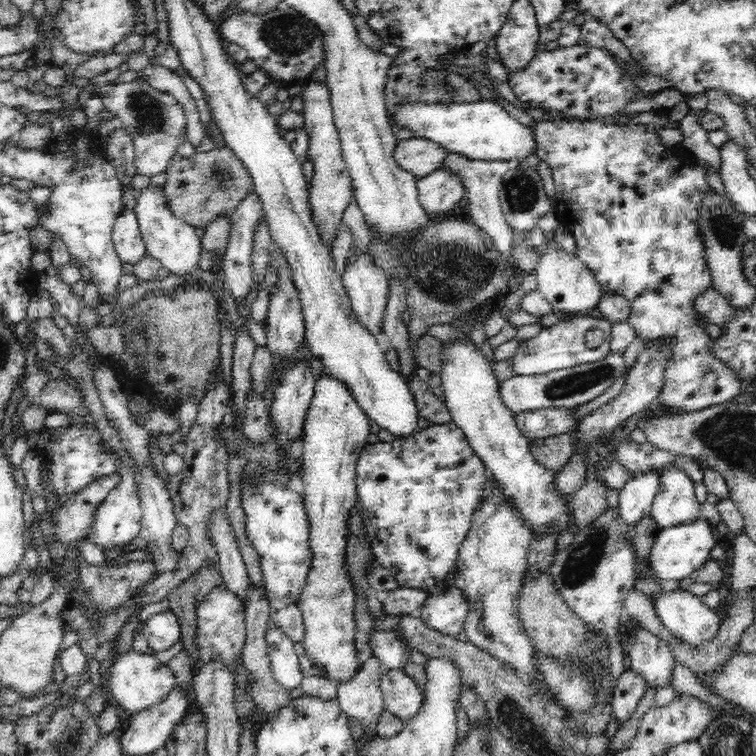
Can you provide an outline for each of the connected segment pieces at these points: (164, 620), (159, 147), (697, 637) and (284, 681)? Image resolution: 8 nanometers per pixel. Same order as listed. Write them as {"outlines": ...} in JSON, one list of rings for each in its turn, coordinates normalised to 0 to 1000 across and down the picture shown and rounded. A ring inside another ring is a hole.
{"outlines":[[[[225,807],[204,812],[188,827],[190,832],[187,837],[202,862],[210,864],[224,860],[239,847],[237,819]]],[[[192,106],[168,110],[134,111],[122,128],[131,124],[139,146],[161,160],[161,169],[175,177],[179,189],[177,221],[180,231],[200,235],[220,228],[225,212],[234,204],[234,194],[245,185],[247,161],[243,144],[229,127],[201,116]]],[[[876,782],[864,791],[864,802],[878,829],[914,854],[942,849],[954,831],[946,807],[913,782]]],[[[360,820],[356,821],[351,847],[362,899],[382,915],[397,909],[403,896],[397,885],[394,865],[389,860],[389,849]]]]}

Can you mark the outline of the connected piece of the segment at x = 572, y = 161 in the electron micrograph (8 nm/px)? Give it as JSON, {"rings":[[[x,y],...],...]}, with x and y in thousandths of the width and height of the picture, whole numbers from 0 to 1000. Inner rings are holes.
{"rings":[[[743,156],[731,160],[706,159],[706,164],[709,164],[706,183],[712,193],[709,205],[713,210],[725,216],[728,224],[730,224],[730,235],[735,247],[735,261],[730,266],[730,270],[737,288],[755,306],[761,315],[763,325],[762,341],[767,343],[786,362],[787,370],[796,380],[796,386],[819,389],[827,392],[833,398],[835,411],[829,421],[829,429],[835,431],[835,437],[837,437],[840,444],[847,444],[849,455],[878,450],[881,444],[892,447],[892,460],[886,460],[886,474],[877,489],[874,517],[868,525],[865,540],[868,542],[884,542],[884,545],[892,542],[892,545],[918,546],[951,537],[951,534],[959,536],[962,532],[968,532],[979,521],[981,504],[976,501],[976,495],[966,488],[966,483],[955,478],[955,475],[950,475],[944,470],[944,463],[939,462],[940,443],[929,434],[929,429],[923,423],[926,413],[918,406],[918,394],[922,394],[926,389],[931,389],[934,384],[943,381],[942,362],[935,349],[934,335],[931,335],[931,316],[929,316],[929,308],[926,308],[926,300],[923,300],[923,286],[926,286],[925,279],[929,274],[931,259],[934,259],[937,251],[942,251],[942,246],[937,243],[937,225],[926,222],[921,217],[921,212],[918,212],[919,206],[903,192],[889,193],[889,196],[884,193],[882,196],[870,181],[866,169],[853,165],[813,167],[812,161],[798,164],[791,159],[751,159]]]}

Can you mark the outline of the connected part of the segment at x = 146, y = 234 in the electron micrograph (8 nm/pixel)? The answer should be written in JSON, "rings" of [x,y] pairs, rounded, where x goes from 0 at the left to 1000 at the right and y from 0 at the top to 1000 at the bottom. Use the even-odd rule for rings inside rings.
{"rings":[[[197,245],[183,257],[177,276],[184,303],[194,328],[194,336],[214,349],[214,356],[239,366],[257,366],[266,358],[266,316],[259,311],[259,300],[233,288],[222,276],[217,249]]]}

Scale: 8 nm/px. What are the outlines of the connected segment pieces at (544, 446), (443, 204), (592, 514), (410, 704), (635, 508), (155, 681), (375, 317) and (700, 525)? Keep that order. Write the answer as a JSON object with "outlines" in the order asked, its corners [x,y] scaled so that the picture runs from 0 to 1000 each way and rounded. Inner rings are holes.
{"outlines":[[[[755,573],[702,581],[700,589],[708,608],[731,623],[741,622],[750,612],[761,593]]],[[[579,225],[563,234],[553,235],[552,251],[560,278],[566,284],[581,286],[607,271],[616,258],[611,233],[597,225]]],[[[782,612],[775,622],[772,643],[759,651],[754,664],[753,672],[757,675],[763,698],[775,698],[794,685],[803,672],[802,648],[803,646],[790,634],[786,615]]],[[[509,886],[504,896],[508,940],[526,948],[529,955],[548,950],[558,934],[558,914],[536,892],[536,886]]],[[[872,623],[844,626],[825,642],[819,653],[819,683],[827,696],[839,700],[860,679],[866,651],[872,647]]],[[[168,860],[152,870],[146,882],[146,902],[143,910],[144,922],[156,929],[160,942],[171,940],[179,946],[183,940],[190,939],[212,926],[220,923],[231,907],[231,894],[221,877],[214,877],[204,868],[183,865],[177,860]]],[[[476,333],[475,336],[463,335],[458,358],[450,362],[450,365],[474,423],[489,442],[495,444],[505,442],[505,426],[515,381],[511,364],[507,362],[505,357],[500,357],[500,353],[495,351],[493,341],[488,341],[488,336]]],[[[933,685],[918,687],[911,692],[897,692],[894,696],[874,700],[870,709],[865,712],[857,746],[870,761],[870,766],[901,769],[939,739],[939,730],[947,721],[943,694]]]]}

